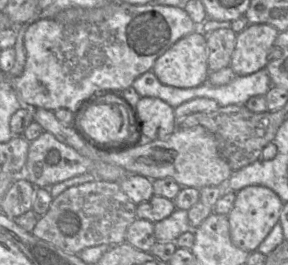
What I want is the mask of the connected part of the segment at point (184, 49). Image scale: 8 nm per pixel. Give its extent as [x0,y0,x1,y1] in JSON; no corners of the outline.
[152,32,210,88]

